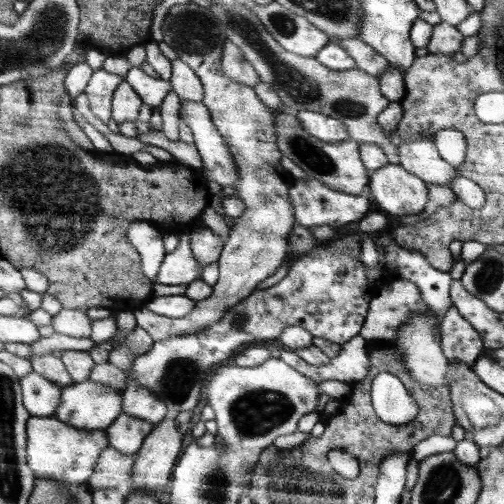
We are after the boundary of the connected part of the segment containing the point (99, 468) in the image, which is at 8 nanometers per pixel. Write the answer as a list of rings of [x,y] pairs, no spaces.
[[[107,446],[98,457],[93,476],[86,484],[91,491],[124,488],[132,476],[134,463],[135,455],[124,454]]]

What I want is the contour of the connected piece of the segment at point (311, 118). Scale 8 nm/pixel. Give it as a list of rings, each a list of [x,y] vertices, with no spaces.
[[[300,111],[296,115],[300,126],[322,141],[338,143],[351,139],[345,125],[335,118],[314,111]]]

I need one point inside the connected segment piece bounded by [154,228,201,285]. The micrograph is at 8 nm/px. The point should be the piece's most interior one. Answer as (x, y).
(179, 267)

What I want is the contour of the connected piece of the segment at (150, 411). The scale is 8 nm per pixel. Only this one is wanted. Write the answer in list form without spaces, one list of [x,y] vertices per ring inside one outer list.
[[[130,377],[126,379],[122,398],[122,413],[128,413],[153,425],[160,424],[167,415],[167,406],[136,379]]]

